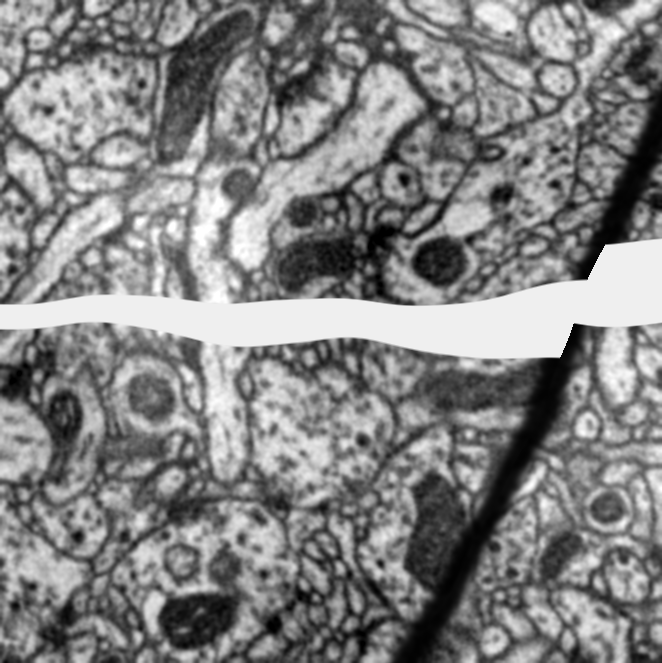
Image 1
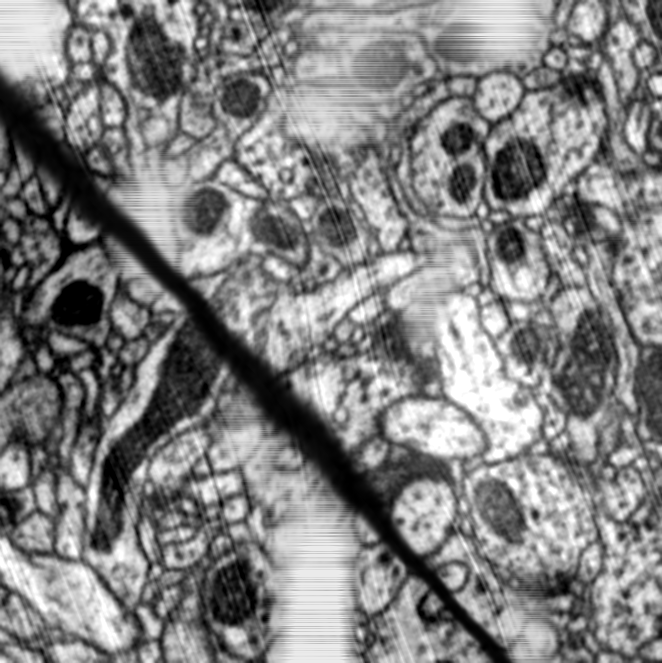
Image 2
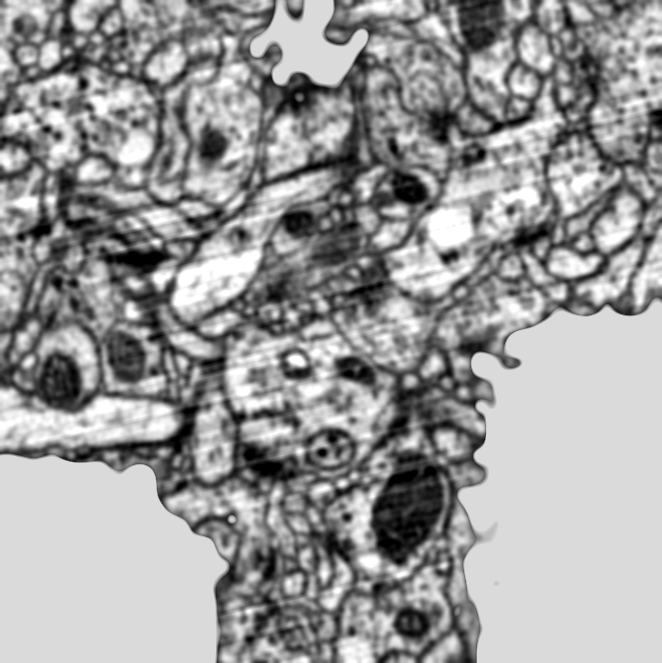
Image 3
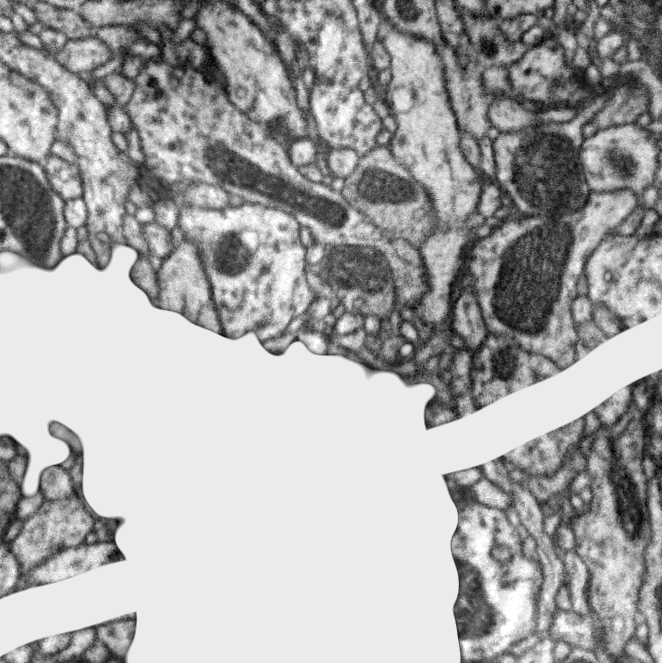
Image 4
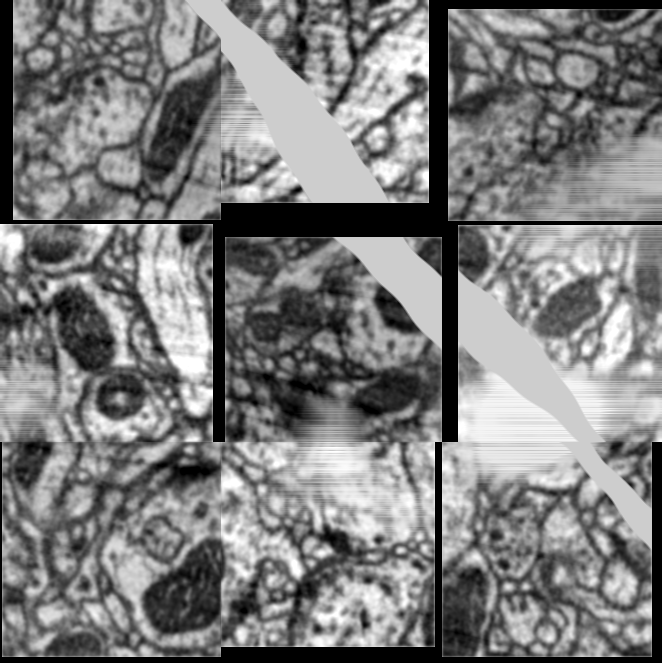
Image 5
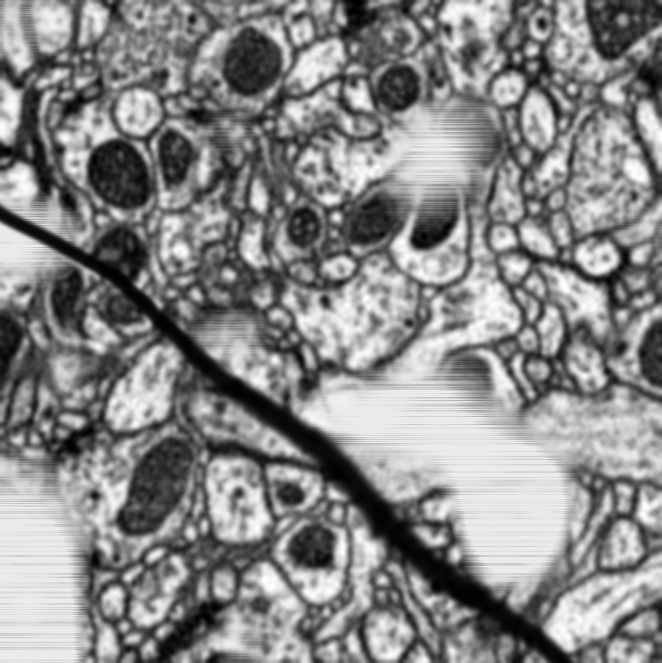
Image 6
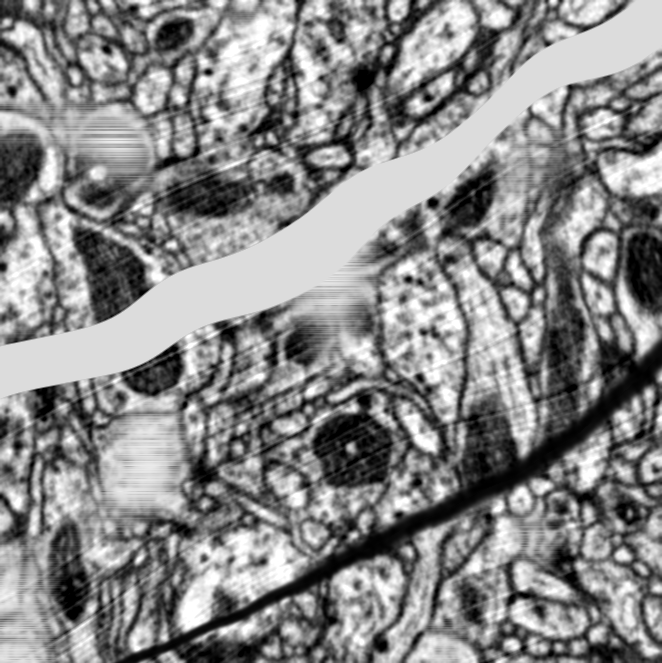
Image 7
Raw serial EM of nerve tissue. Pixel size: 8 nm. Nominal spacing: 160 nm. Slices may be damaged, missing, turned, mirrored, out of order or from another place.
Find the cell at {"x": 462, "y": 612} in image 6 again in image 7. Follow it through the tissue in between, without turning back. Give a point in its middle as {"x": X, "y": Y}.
{"x": 361, "y": 598}

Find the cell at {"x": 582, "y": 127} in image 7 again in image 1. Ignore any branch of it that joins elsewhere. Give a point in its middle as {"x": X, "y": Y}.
{"x": 556, "y": 80}

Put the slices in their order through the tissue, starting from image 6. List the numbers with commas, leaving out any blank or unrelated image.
6, 2, 3, 1, 5, 4, 7

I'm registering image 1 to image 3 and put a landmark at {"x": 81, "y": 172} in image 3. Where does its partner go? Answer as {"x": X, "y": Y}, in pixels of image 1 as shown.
{"x": 87, "y": 162}

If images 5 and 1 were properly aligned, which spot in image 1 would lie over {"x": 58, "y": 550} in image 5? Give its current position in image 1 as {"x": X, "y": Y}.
{"x": 83, "y": 578}

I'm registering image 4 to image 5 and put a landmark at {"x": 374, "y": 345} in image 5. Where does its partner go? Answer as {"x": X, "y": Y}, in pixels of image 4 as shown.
{"x": 265, "y": 299}

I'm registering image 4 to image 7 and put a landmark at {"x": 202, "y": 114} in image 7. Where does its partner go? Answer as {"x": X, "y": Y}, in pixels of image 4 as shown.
{"x": 446, "y": 108}

